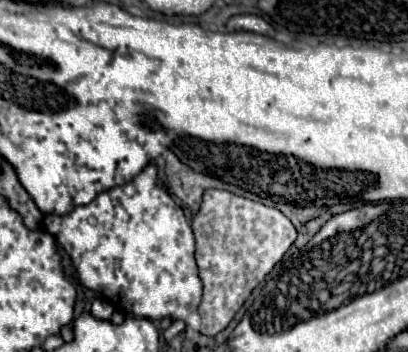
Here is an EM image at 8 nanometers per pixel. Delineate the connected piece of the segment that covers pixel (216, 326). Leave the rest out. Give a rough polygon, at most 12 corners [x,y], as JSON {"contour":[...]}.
{"contour":[[204,192],[192,218],[200,332],[216,336],[282,260],[278,208]]}

